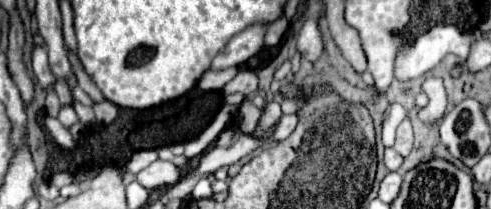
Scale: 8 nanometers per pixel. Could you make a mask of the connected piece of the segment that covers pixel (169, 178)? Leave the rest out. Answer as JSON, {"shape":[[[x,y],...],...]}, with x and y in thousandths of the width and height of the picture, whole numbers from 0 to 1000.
{"shape":[[[316,766],[312,785],[303,785],[295,813],[287,813],[275,861],[299,900],[299,909],[312,909],[312,900],[324,900],[324,890],[352,890],[369,861],[369,823],[356,785],[348,775],[336,775],[336,766]]]}

